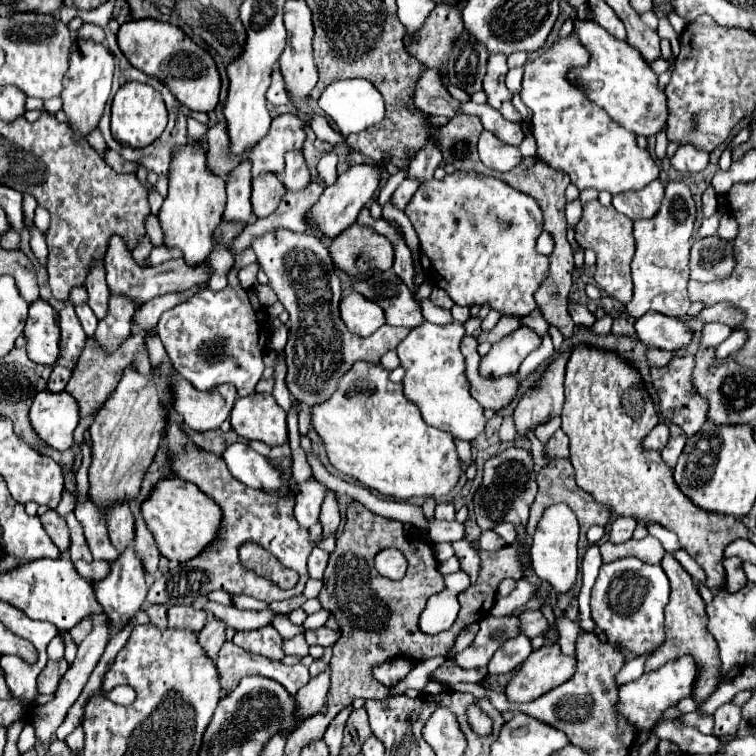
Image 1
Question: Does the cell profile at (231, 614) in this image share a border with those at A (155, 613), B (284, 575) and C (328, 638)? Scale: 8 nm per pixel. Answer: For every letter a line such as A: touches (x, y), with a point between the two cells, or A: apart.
A: apart
B: apart
C: apart

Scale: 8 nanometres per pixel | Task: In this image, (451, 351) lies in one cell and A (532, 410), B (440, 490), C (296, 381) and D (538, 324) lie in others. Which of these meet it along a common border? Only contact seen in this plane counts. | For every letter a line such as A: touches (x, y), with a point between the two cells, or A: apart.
A: apart
B: touches (421, 413)
C: touches (401, 340)
D: apart

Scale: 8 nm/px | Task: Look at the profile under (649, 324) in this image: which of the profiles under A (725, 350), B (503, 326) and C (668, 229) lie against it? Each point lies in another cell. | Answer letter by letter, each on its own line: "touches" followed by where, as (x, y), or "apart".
A: apart
B: apart
C: touches (660, 313)

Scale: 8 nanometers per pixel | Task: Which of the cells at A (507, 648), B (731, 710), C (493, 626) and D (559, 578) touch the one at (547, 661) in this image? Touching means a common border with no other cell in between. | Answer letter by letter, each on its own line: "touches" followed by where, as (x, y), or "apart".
A: touches (524, 661)
B: apart
C: apart
D: apart

